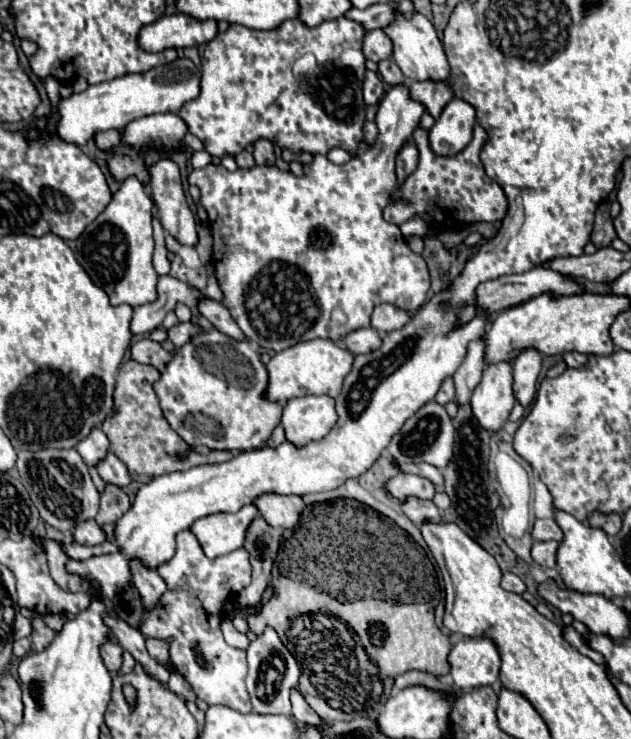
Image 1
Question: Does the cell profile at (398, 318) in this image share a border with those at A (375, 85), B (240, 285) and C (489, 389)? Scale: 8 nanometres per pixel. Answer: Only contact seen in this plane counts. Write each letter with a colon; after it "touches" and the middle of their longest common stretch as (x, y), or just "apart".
A: apart
B: touches (388, 303)
C: apart

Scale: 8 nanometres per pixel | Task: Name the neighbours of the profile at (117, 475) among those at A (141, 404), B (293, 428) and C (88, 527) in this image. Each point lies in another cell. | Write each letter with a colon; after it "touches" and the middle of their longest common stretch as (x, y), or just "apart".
A: touches (117, 458)
B: apart
C: apart

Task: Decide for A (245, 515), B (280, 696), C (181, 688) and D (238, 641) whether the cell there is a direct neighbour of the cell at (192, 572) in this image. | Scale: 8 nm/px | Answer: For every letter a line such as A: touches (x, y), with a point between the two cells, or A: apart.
A: touches (204, 552)
B: touches (245, 681)
C: touches (187, 682)
D: touches (226, 640)

